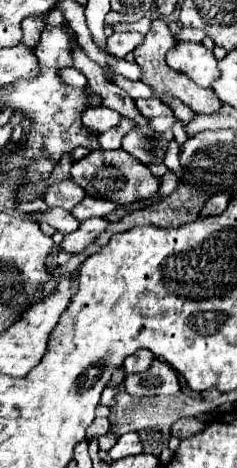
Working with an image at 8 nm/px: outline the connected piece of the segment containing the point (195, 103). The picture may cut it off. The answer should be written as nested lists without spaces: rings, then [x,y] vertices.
[[[161,18],[153,20],[153,26],[149,30],[149,34],[145,36],[143,44],[137,46],[137,50],[133,52],[135,54],[135,62],[139,64],[141,68],[141,82],[147,84],[155,94],[157,98],[163,98],[163,96],[171,96],[175,100],[181,100],[185,106],[189,106],[195,114],[215,114],[219,112],[221,108],[221,102],[219,98],[213,94],[213,90],[207,90],[207,88],[201,88],[197,86],[191,78],[185,78],[185,74],[177,74],[175,70],[171,70],[165,62],[165,54],[175,46],[175,38],[167,26],[167,22],[163,22]]]

